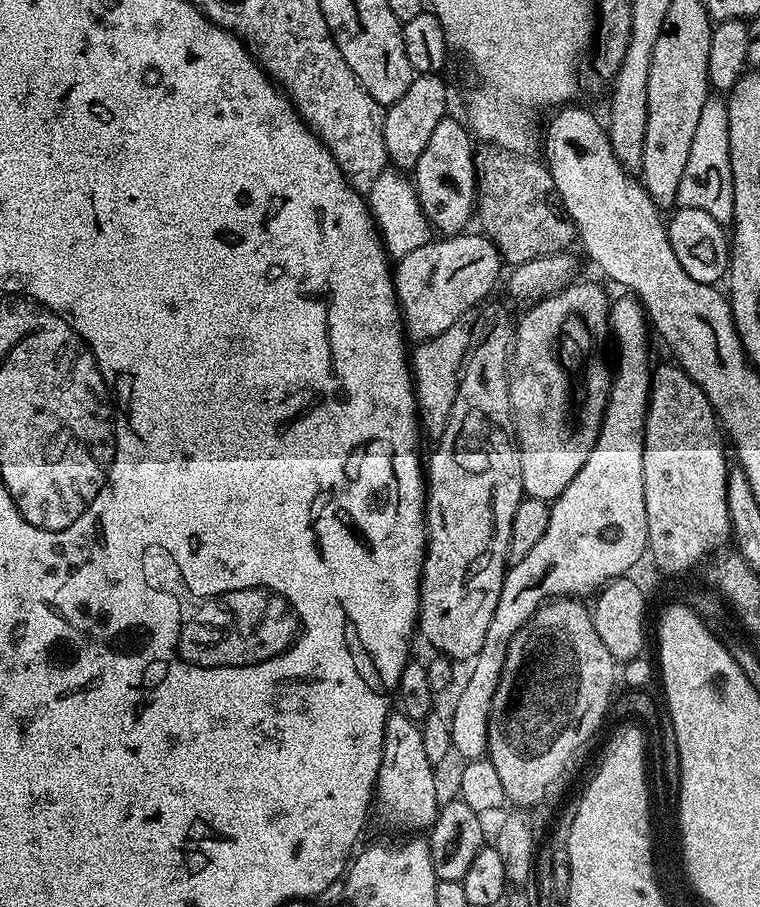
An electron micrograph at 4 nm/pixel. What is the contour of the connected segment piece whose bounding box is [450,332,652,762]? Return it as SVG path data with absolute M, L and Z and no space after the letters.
M620 332L620 340L624 340L624 368L614 368L614 379L612 382L612 389L608 391L608 398L604 402L604 420L600 423L600 430L596 433L596 441L594 446L590 450L590 454L586 458L586 462L582 466L582 470L578 470L578 474L574 474L574 482L570 482L570 486L566 486L566 490L562 490L562 494L557 498L557 500L551 501L548 513L550 514L550 520L546 522L546 532L542 534L542 538L538 538L538 543L530 550L530 554L526 554L522 559L515 561L509 567L508 571L504 573L504 581L502 582L502 594L498 594L498 606L494 610L494 618L490 618L490 627L486 629L486 639L482 641L482 650L478 650L478 654L471 661L470 667L472 667L472 673L468 676L468 681L464 684L464 689L460 692L460 697L456 700L456 709L453 710L452 716L450 715L450 727L451 727L451 751L453 753L461 756L461 761L467 762L469 760L479 760L481 757L487 753L488 750L488 715L490 714L490 706L494 702L494 690L498 684L498 678L502 672L502 662L504 661L504 656L508 653L508 643L510 638L514 638L514 634L519 628L526 623L529 618L532 617L534 613L538 611L540 605L544 603L545 600L554 600L557 598L588 598L593 594L599 593L601 587L608 583L609 580L616 580L619 576L631 573L631 568L639 562L640 559L645 559L648 550L648 527L646 526L646 498L644 497L644 487L642 486L642 450L644 449L644 418L648 408L648 393L652 387L652 377L650 375L650 363L648 364L648 354L650 354L650 344L636 344L636 332Z

